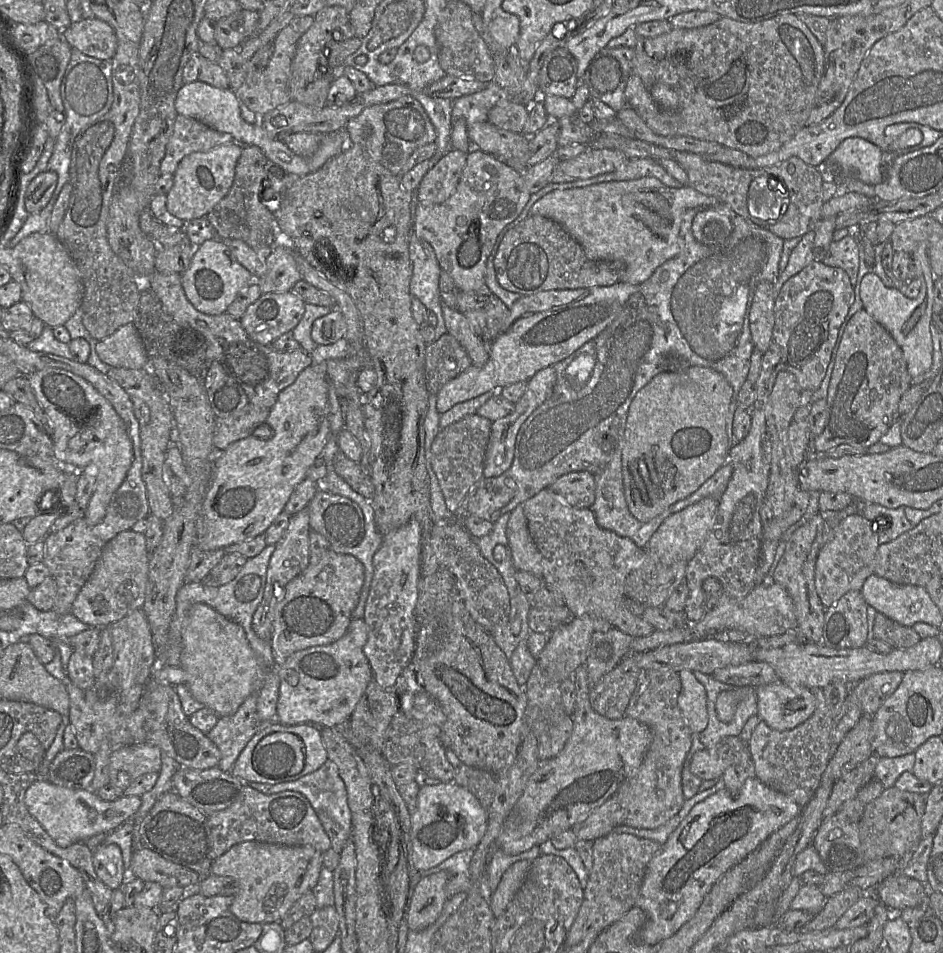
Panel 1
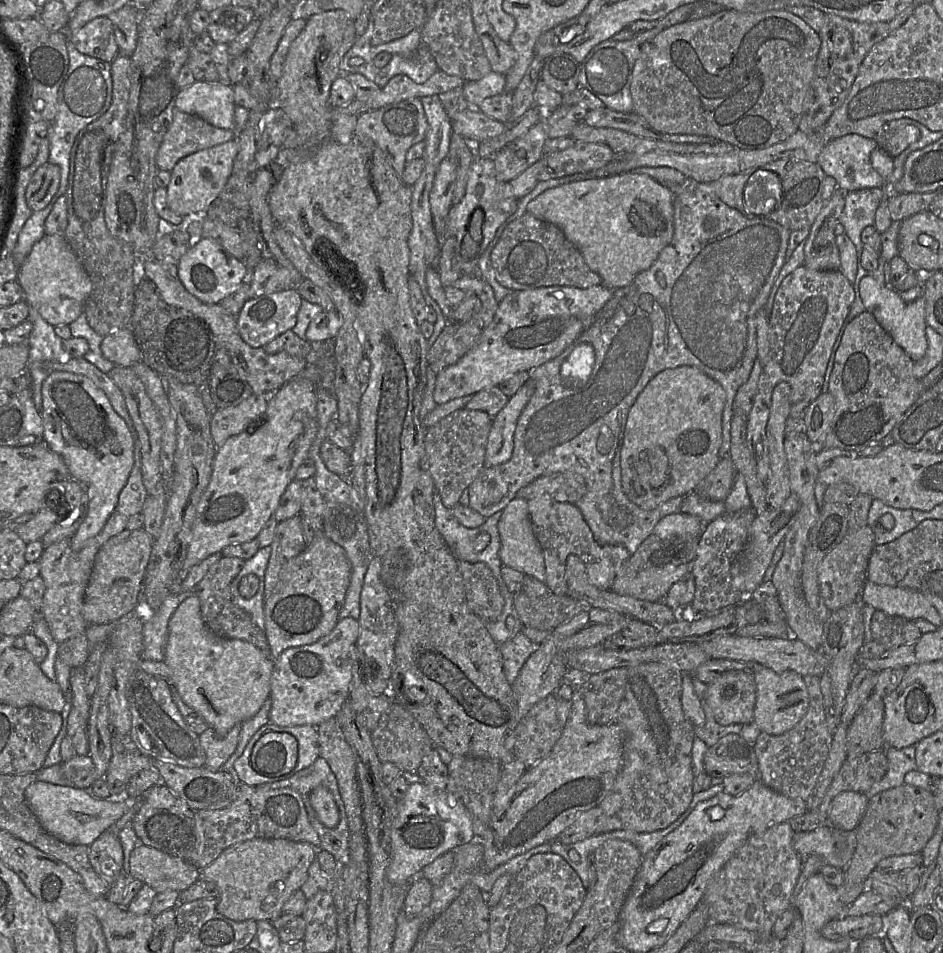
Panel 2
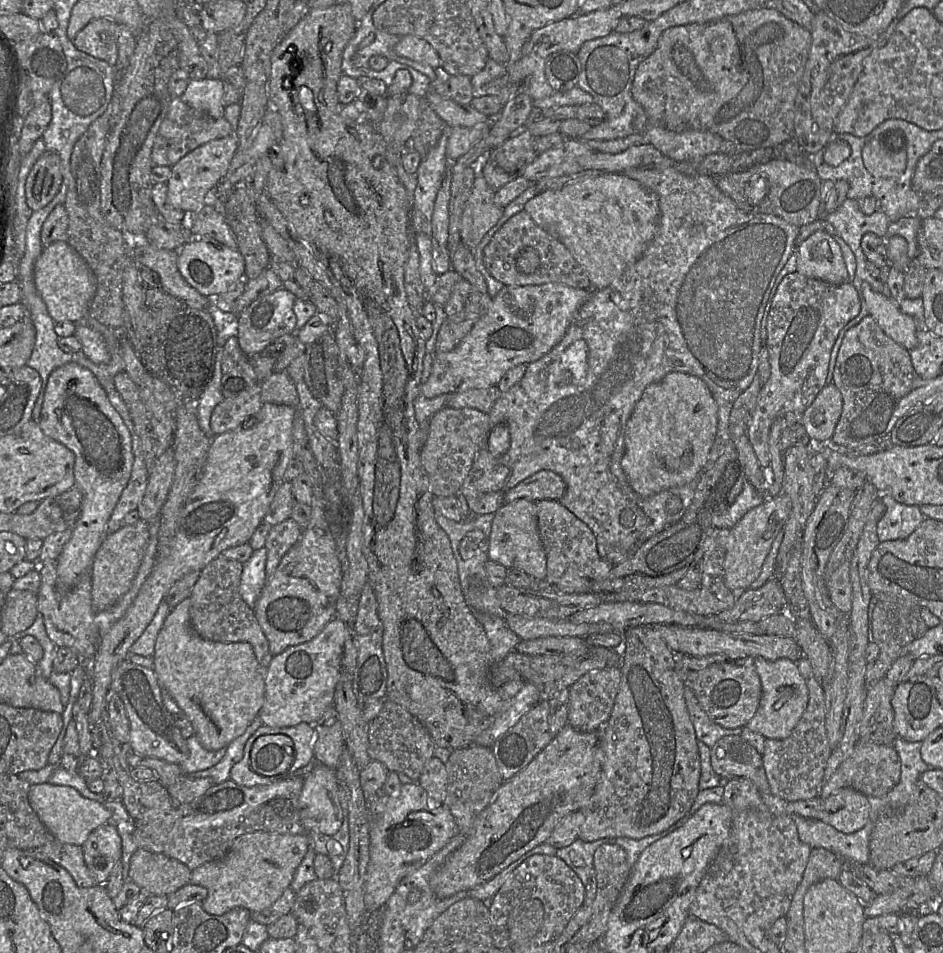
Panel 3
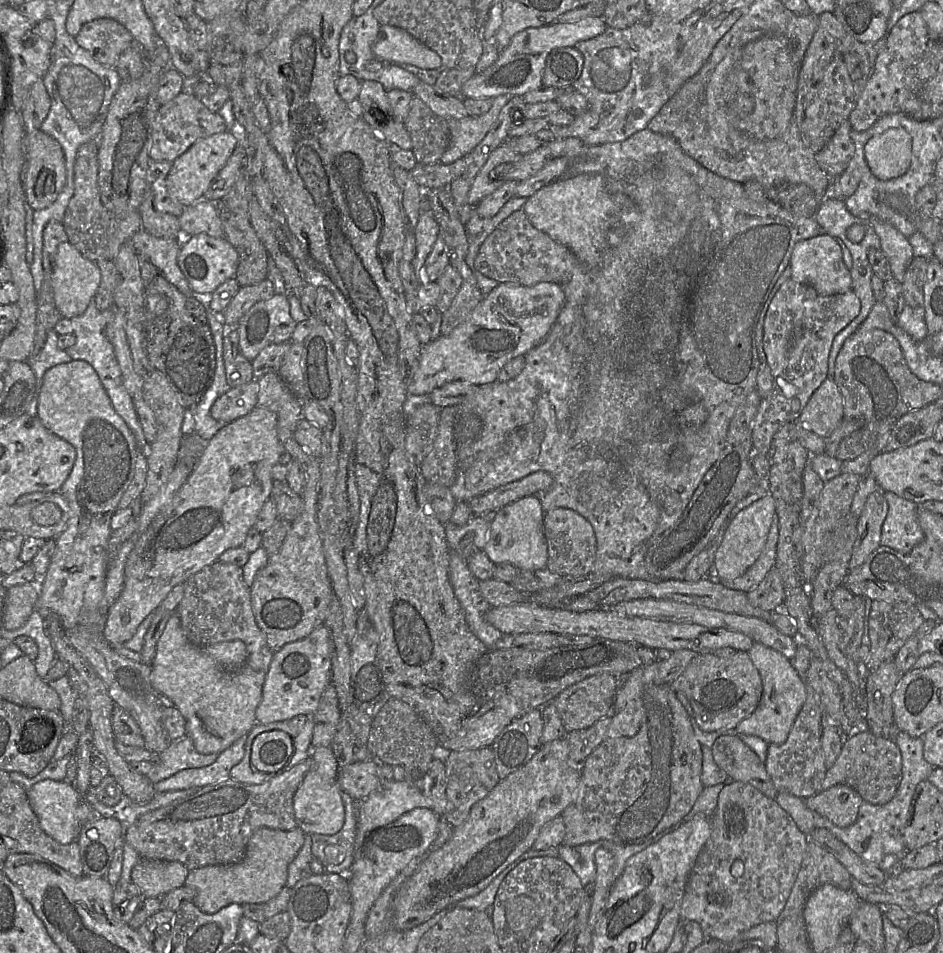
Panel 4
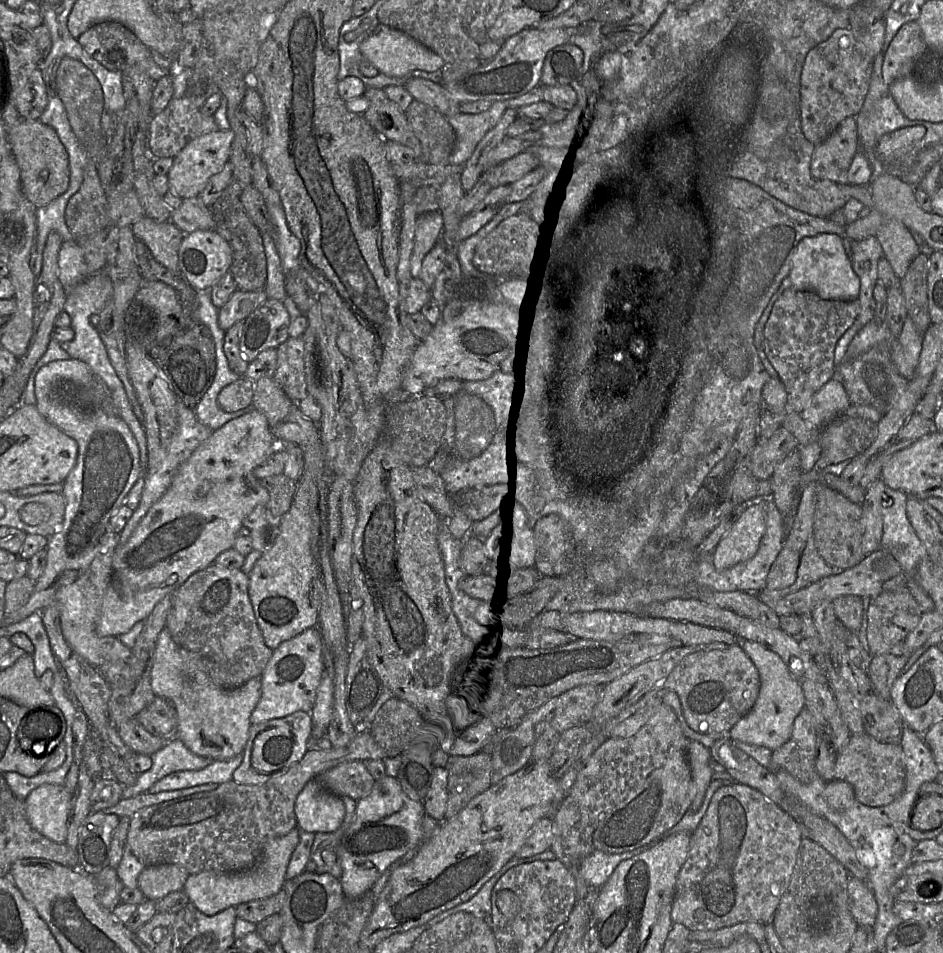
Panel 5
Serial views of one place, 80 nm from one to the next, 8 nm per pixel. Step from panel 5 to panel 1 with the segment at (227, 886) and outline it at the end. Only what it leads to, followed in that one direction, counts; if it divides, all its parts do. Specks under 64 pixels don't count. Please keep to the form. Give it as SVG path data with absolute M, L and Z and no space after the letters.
M244 841L232 846L228 851L224 854L216 858L211 865L210 872L212 875L217 876L227 876L232 877L237 880L238 888L236 893L234 894L234 899L230 905L230 911L241 921L249 922L249 923L267 923L267 922L280 922L287 911L291 908L291 906L305 893L312 891L312 889L316 886L320 870L323 867L322 861L322 853L316 850L314 847L310 845L303 846L288 846L281 844L272 844L267 842L259 842L259 841Z

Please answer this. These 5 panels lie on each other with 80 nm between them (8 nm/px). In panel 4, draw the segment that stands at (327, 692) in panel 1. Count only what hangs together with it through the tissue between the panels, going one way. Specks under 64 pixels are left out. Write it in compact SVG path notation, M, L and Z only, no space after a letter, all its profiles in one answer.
M324 625L314 629L308 636L285 644L273 657L266 671L262 689L262 699L256 709L256 724L269 724L294 718L298 715L311 715L316 711L325 688L331 683L332 664L329 649L329 632Z

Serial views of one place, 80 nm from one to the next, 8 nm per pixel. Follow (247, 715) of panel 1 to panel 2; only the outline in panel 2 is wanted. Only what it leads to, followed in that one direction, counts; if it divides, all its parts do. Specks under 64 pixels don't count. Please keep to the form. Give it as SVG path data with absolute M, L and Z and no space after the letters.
M237 724L225 736L219 736L212 728L199 734L199 740L206 756L203 767L211 771L221 770L237 748L241 729L242 724Z

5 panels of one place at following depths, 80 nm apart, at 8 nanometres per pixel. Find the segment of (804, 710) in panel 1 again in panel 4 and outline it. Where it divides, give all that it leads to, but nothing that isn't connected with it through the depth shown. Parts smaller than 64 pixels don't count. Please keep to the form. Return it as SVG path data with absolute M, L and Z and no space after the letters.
M754 643L747 652L762 680L762 695L753 713L735 727L738 734L754 735L768 744L782 744L807 698L806 685L793 665L793 661L780 652Z

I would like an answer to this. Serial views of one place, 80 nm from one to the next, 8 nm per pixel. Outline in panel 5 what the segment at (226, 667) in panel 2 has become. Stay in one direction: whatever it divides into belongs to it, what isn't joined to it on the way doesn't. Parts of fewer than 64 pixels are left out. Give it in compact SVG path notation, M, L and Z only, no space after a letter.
M164 627L156 643L151 688L155 696L168 700L174 706L178 719L176 737L192 753L211 760L227 760L243 753L251 727L250 716L261 697L261 678L254 677L232 690L189 682L184 674L188 653L191 652L180 647Z

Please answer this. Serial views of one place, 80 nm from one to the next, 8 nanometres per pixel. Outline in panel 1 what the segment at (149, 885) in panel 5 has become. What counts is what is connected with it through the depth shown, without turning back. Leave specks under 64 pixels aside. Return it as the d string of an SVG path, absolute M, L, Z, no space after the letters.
M145 847L132 851L129 877L138 878L143 882L156 882L163 889L193 889L201 879L197 872L166 860Z

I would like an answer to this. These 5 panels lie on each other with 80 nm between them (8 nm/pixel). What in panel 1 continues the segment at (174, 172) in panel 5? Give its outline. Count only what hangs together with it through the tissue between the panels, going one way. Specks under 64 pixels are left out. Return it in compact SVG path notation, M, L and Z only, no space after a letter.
M231 142L209 151L195 152L183 158L173 175L174 183L167 194L167 210L186 223L206 217L230 190L241 153L242 145Z

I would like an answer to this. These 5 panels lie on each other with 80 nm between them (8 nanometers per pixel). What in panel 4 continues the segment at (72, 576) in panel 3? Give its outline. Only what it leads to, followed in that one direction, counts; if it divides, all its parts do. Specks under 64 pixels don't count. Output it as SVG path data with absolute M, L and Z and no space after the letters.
M72 360L48 369L42 377L37 417L50 432L70 443L76 450L73 469L60 493L68 501L70 512L65 530L55 538L56 546L47 572L38 577L36 610L56 613L64 629L74 628L80 614L102 608L106 573L109 567L110 522L119 502L133 480L137 442L125 421L116 413L96 371L85 361Z

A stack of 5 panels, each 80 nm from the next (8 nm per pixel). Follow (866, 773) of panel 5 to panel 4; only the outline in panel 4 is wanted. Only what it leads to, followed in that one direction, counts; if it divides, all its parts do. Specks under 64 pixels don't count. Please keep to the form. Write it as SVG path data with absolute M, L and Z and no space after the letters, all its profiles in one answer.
M858 728L845 738L839 756L825 773L820 791L838 784L846 784L857 791L865 802L883 805L894 797L901 779L901 752L894 741L877 737L866 728Z

